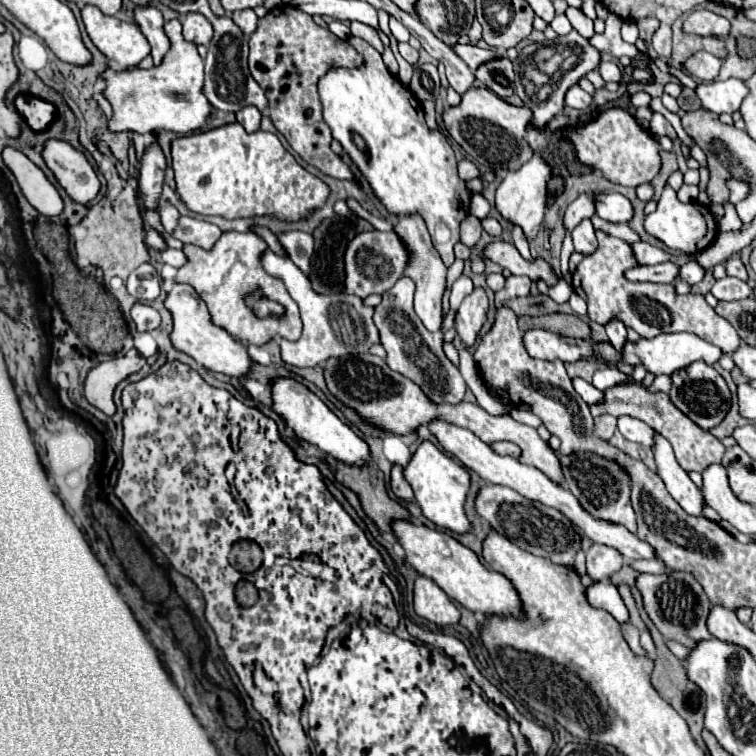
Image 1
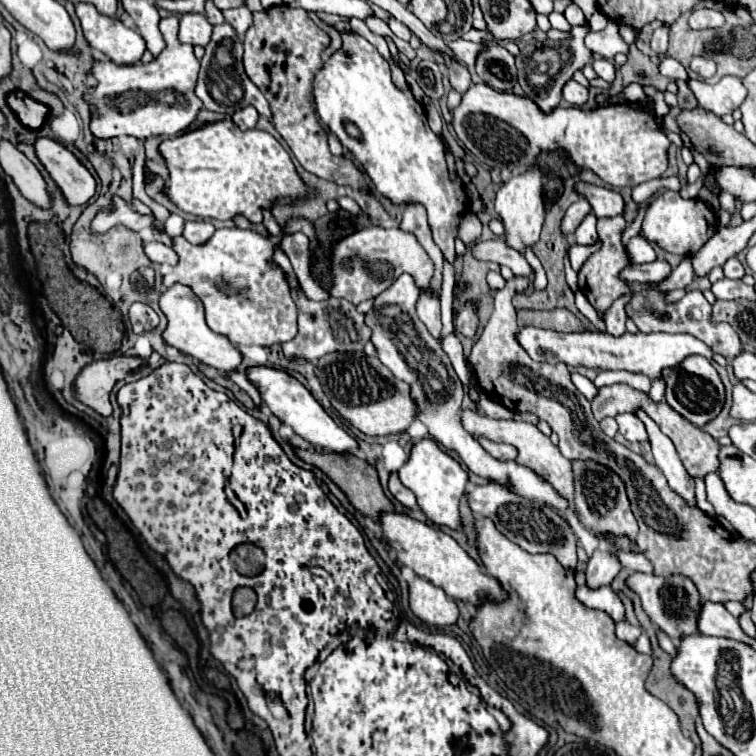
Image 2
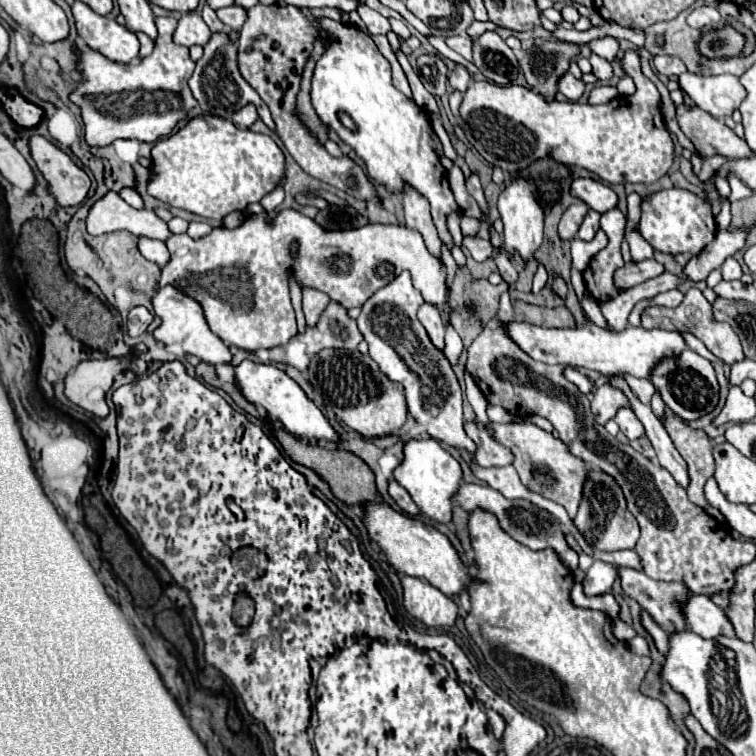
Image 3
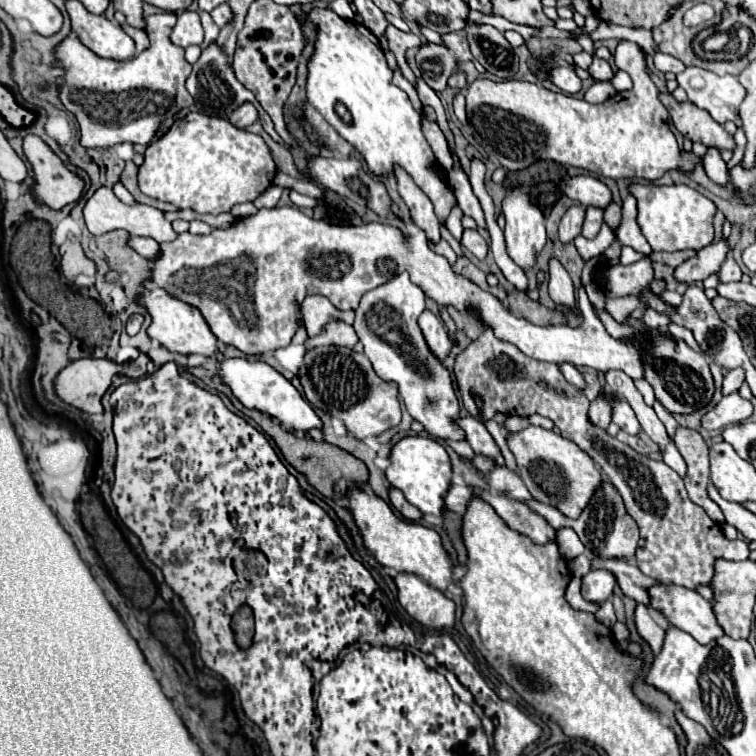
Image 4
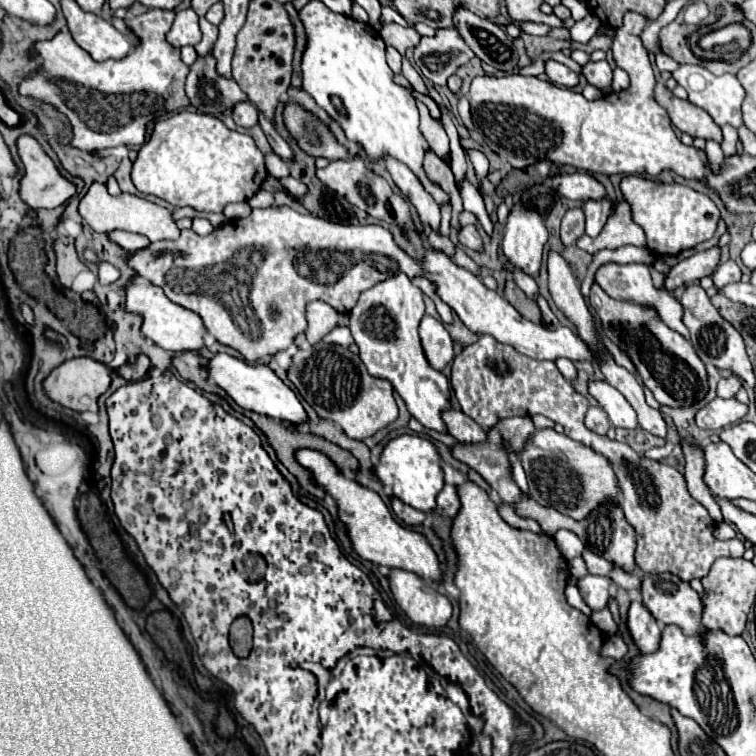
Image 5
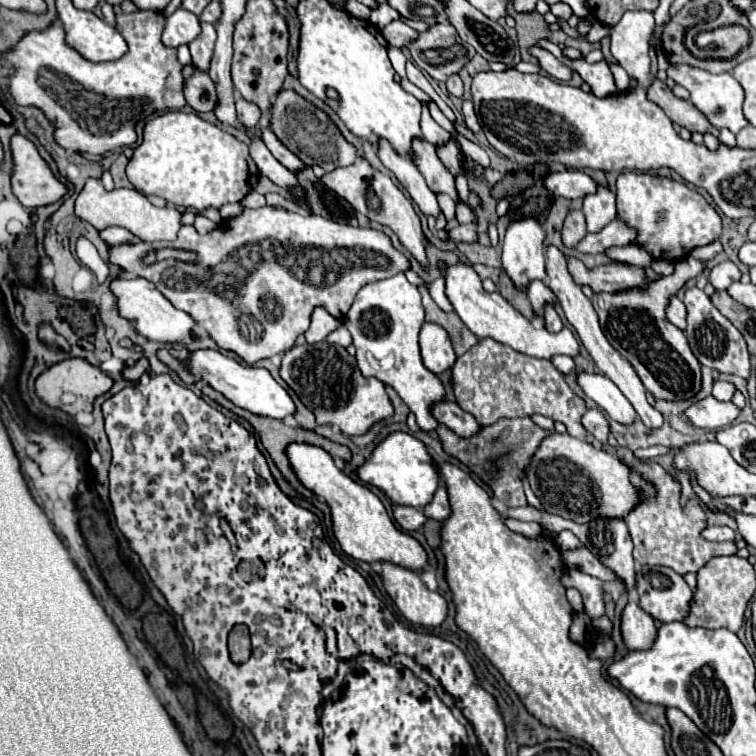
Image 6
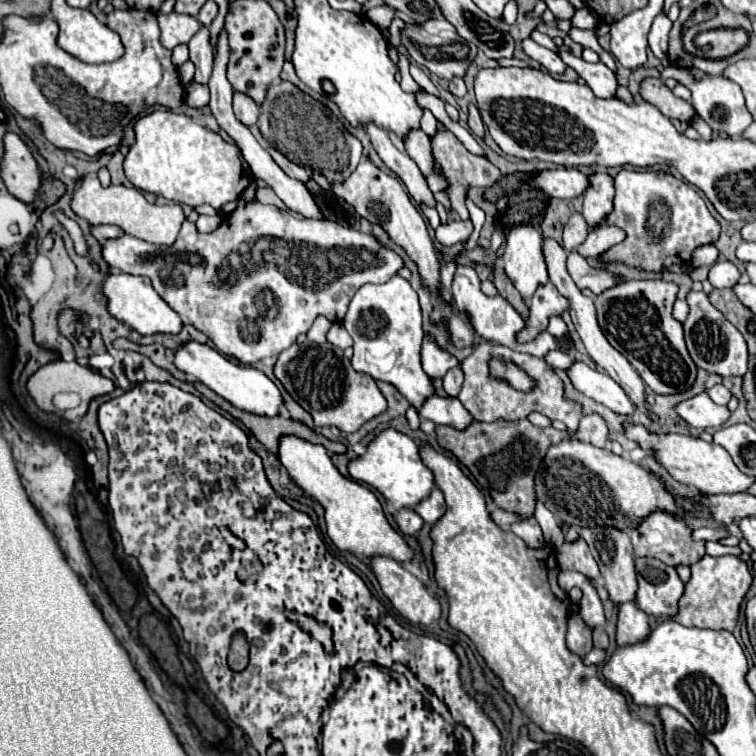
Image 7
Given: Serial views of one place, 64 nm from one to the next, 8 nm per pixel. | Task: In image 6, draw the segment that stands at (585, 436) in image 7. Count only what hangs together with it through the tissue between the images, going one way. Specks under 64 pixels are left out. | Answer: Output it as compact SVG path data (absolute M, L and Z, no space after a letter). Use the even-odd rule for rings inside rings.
M598 408L588 410L582 418L582 424L588 432L592 432L592 436L596 436L596 440L606 442L606 438L608 438L608 420Z

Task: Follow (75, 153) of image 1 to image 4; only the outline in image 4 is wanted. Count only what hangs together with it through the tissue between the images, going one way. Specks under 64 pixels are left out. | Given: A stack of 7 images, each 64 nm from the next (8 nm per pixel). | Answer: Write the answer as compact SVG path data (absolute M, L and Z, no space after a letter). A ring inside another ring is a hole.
M28 134L24 138L24 152L36 174L32 194L40 204L60 210L66 204L76 204L80 200L86 182L70 172L64 160L56 156L40 136Z

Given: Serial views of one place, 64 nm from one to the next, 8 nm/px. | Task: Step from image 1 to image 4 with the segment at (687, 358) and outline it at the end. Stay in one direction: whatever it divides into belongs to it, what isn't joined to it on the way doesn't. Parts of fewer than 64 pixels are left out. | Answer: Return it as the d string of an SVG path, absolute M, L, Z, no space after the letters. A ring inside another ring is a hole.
M284 206L284 208L262 208L258 214L248 216L238 220L232 228L214 228L212 234L208 236L192 236L190 232L178 234L176 240L172 242L162 242L160 244L162 254L160 260L150 262L152 264L152 280L168 290L172 296L200 308L204 320L208 322L212 334L222 342L236 346L248 356L258 356L262 352L274 352L278 348L284 348L290 344L292 336L298 330L296 322L296 308L308 294L322 294L330 296L332 304L338 310L350 310L358 308L360 298L374 290L376 286L388 282L400 272L410 272L410 280L424 290L428 298L432 298L440 306L456 306L458 310L466 306L474 306L480 312L480 318L494 328L496 336L500 340L512 342L518 346L526 356L542 362L570 362L574 366L588 366L594 368L602 374L608 370L622 370L630 378L644 378L644 354L650 342L656 336L670 336L664 328L658 330L644 330L638 338L628 338L628 340L618 340L612 338L600 318L592 312L592 305L588 299L584 287L581 285L577 291L578 307L583 311L582 326L570 328L570 326L536 326L530 324L524 318L516 318L502 302L498 302L492 294L480 290L476 284L466 280L464 276L458 276L448 260L428 248L428 240L420 228L416 228L412 234L404 234L402 230L388 226L388 224L362 224L362 226L332 226L324 224L324 220L314 220L306 214L302 214L294 206Z

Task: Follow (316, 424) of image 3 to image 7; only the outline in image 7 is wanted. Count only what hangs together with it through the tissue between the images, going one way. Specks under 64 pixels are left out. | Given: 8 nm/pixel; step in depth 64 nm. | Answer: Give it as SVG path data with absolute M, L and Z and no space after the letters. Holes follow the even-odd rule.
M188 342L184 344L176 354L174 354L174 364L178 370L182 370L190 380L198 380L212 388L216 394L232 402L236 408L260 414L260 416L278 416L280 406L284 404L284 398L280 394L280 388L258 368L238 364L226 356L222 356L218 350L198 344L198 342Z

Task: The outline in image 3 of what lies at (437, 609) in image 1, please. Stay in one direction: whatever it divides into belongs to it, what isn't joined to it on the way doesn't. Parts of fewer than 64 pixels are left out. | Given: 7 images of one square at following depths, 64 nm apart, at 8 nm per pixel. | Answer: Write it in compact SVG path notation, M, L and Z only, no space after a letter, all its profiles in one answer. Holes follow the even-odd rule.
M404 576L402 586L404 586L404 606L414 618L418 618L422 624L430 628L454 626L458 606L454 604L452 598L442 594L430 582L412 576Z

